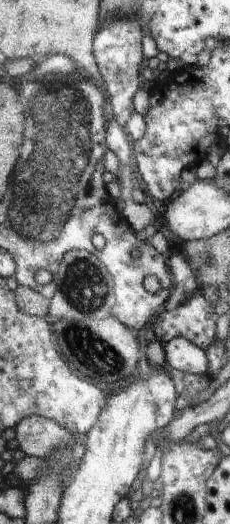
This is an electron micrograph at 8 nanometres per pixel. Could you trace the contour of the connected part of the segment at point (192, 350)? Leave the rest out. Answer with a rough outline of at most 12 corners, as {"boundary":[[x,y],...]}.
{"boundary":[[184,338],[163,345],[170,369],[208,375],[206,354]]}

